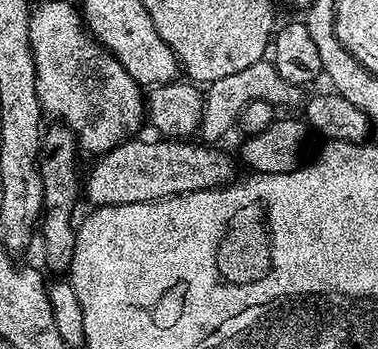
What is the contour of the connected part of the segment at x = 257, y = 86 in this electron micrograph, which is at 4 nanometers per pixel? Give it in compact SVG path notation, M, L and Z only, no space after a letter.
M263 58L252 62L252 66L248 66L245 70L239 70L236 74L228 74L227 77L212 82L205 89L206 101L200 129L201 139L207 145L217 145L218 139L229 128L233 129L237 125L244 106L248 106L250 102L268 102L273 104L275 109L282 110L282 108L292 107L293 104L301 105L304 100L302 92L303 89L299 85L284 82L284 78L278 76L278 71L269 59Z

